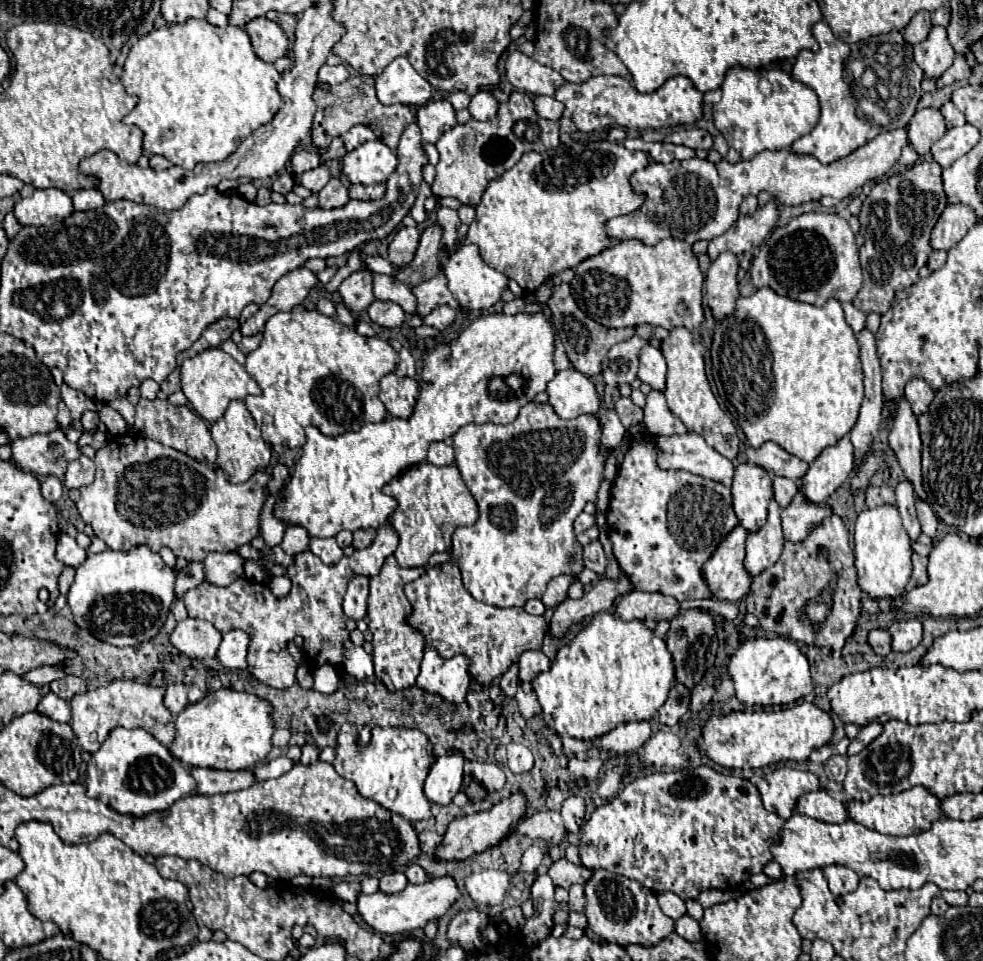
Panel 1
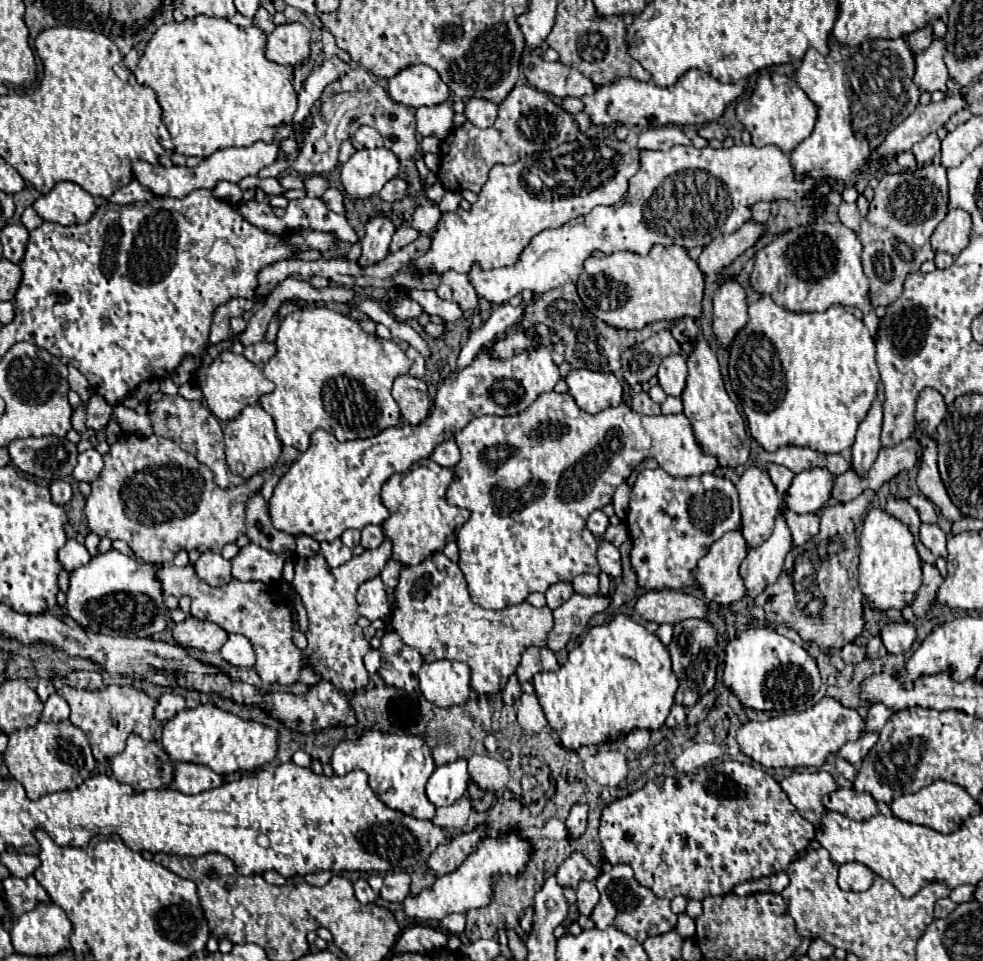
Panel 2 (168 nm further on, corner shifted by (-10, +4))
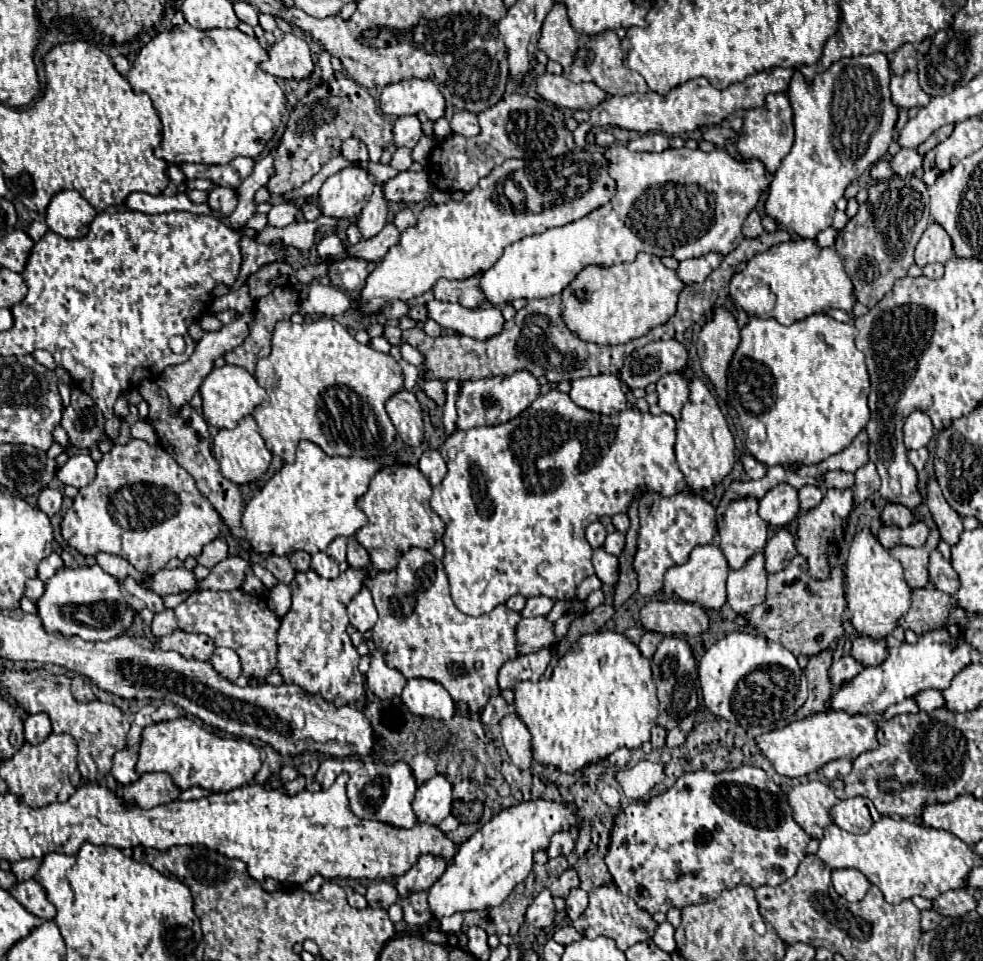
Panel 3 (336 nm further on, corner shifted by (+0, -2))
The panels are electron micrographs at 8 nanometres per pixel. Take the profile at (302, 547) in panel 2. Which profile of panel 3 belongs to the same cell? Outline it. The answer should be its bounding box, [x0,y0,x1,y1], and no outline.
[289,552,311,572]

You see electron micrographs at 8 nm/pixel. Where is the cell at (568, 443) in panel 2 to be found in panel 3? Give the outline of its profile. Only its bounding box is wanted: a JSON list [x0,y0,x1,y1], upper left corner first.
[429,388,685,616]

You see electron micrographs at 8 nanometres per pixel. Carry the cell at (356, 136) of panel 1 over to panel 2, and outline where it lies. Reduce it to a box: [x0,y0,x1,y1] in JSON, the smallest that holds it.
[351,126,383,150]

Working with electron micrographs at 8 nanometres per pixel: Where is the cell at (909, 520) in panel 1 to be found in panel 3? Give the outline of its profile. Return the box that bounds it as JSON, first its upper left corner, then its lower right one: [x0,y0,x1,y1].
[929,550,957,596]

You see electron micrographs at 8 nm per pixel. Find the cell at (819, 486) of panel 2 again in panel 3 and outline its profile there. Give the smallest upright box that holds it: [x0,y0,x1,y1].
[759,484,799,528]

